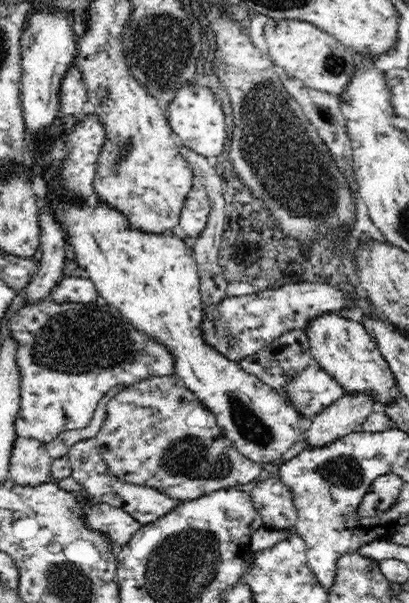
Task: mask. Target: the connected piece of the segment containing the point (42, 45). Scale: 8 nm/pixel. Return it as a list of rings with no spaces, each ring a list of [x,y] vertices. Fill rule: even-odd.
[[[35,16],[22,33],[22,86],[21,107],[27,134],[49,125],[60,115],[57,106],[57,90],[65,68],[72,63],[75,41],[71,22],[66,16]]]

